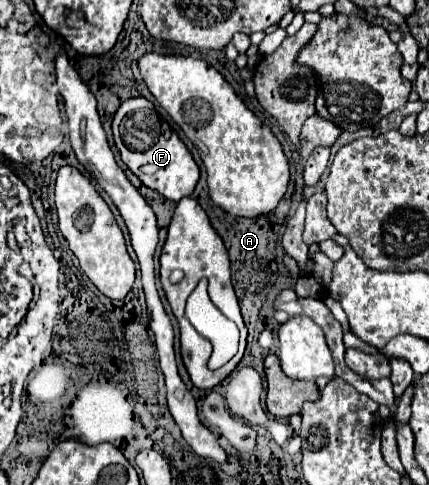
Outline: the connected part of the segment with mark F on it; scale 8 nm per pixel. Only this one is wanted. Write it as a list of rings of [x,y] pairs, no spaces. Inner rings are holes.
[[[137,96],[121,102],[119,110],[113,116],[113,136],[121,160],[129,166],[133,174],[137,174],[137,178],[145,186],[175,202],[193,192],[199,180],[199,166],[187,146],[177,136],[177,132],[157,114],[155,106],[147,98]]]

